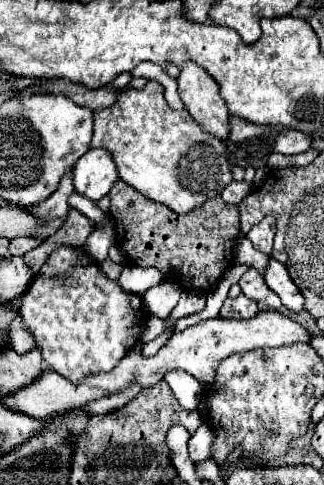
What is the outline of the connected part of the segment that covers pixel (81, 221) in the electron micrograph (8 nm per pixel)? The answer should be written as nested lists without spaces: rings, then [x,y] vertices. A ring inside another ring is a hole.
[[[71,209],[69,215],[67,215],[67,221],[63,223],[63,227],[55,235],[51,235],[47,241],[43,241],[39,247],[29,251],[23,259],[25,259],[27,267],[33,271],[33,275],[37,275],[43,261],[47,259],[47,255],[51,255],[57,247],[61,247],[61,245],[81,247],[91,233],[93,233],[91,221],[85,215],[81,215],[77,209]],[[33,261],[37,261],[35,267],[33,267]]]

